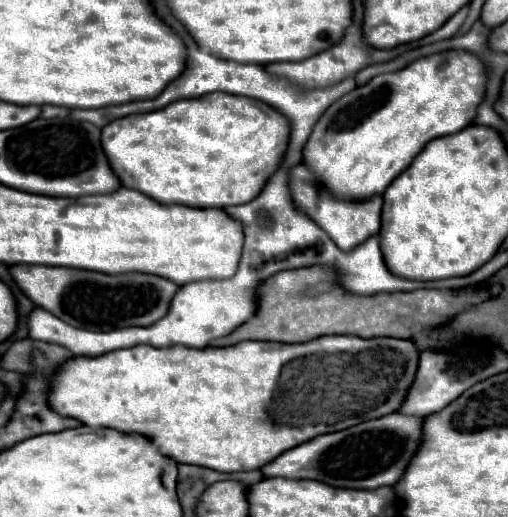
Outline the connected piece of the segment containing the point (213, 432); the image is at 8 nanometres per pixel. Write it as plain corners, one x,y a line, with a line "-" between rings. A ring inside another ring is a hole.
334,334
334,336
320,336
310,342
302,344
282,344
282,342
240,342
236,346
226,346
226,348
204,348
204,350
194,350
188,346
170,346
170,348
154,348
154,346
134,346
128,350
114,350
98,358
72,358
70,362
62,364
62,368
56,372
52,380
52,390
50,390
50,406
62,414
62,416
72,416
80,420
86,426
92,428
114,428
120,432
138,432
148,436
166,456
172,456
178,462
184,464
196,464
196,466
206,466
212,470
220,472
246,472
246,470
258,470
266,466
270,460
278,458
282,452
304,444
306,440
312,440
314,436
326,434
326,432
338,432
342,428
350,428
354,424
360,424
362,420
374,420
378,416
386,416
390,412
396,412
402,402
404,394
410,388
416,368
418,368
418,358
420,350
412,340
400,340
400,338
360,338
354,334
-
276,366
282,366
280,378
276,380

